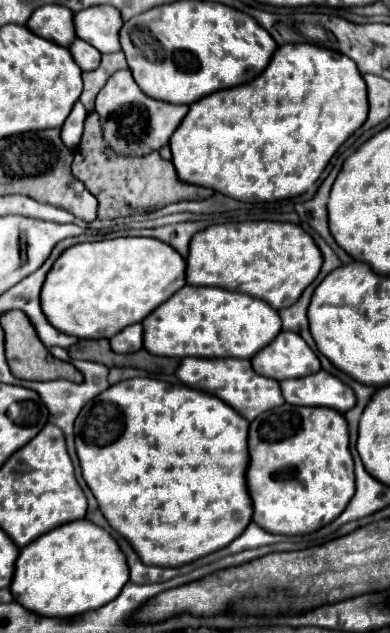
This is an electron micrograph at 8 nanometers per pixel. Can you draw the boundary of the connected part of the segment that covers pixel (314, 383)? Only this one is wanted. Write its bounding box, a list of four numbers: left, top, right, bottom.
[281,370,355,412]

